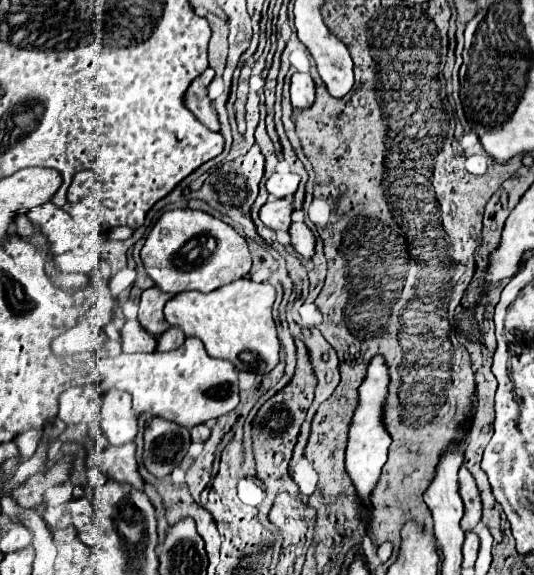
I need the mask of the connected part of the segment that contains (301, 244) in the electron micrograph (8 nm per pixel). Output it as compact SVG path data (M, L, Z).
M293 222L291 224L291 246L295 252L299 252L303 258L311 258L315 252L315 236L307 228L305 222Z

